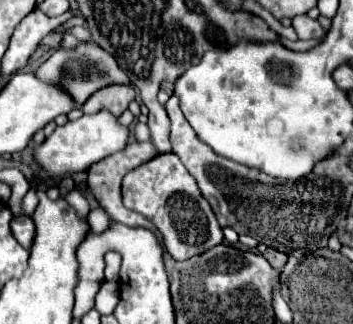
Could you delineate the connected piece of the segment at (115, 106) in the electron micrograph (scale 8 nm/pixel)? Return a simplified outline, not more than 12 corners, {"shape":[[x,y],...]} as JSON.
{"shape":[[109,85],[93,93],[81,109],[107,109],[119,117],[135,92],[131,85]]}

